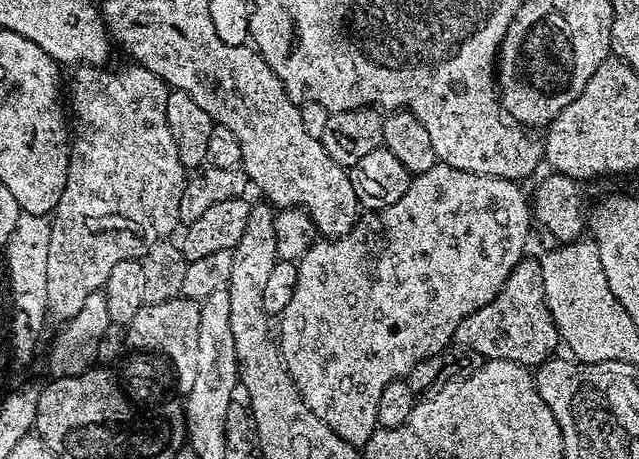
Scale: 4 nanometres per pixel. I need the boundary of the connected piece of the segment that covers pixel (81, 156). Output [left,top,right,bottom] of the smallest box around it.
[46,65,188,321]

